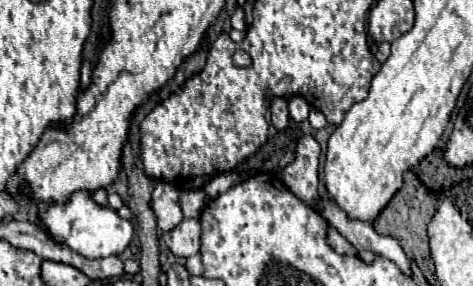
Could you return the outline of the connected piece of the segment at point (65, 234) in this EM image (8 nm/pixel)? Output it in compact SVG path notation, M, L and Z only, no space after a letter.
M74 192L68 204L50 204L48 210L44 210L40 214L40 220L54 240L66 244L68 248L72 248L74 252L78 252L86 258L118 256L128 248L128 244L134 236L132 224L128 220L120 218L116 214L116 210L112 210L110 206L106 206L106 208L98 206L92 200L90 192Z

